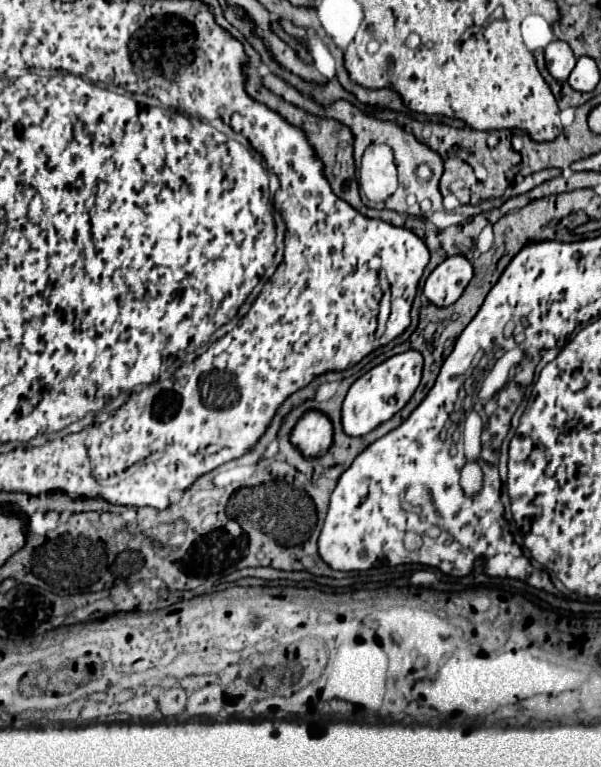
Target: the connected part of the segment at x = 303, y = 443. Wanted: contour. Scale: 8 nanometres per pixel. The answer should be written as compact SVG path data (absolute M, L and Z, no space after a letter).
M309 409L291 429L289 441L307 459L317 459L333 445L333 423L323 411Z

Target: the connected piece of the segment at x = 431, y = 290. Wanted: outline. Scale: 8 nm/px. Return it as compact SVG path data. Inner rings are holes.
M461 255L447 257L427 277L423 295L429 299L429 303L437 307L449 307L463 295L471 277L473 277L473 267L465 257Z

